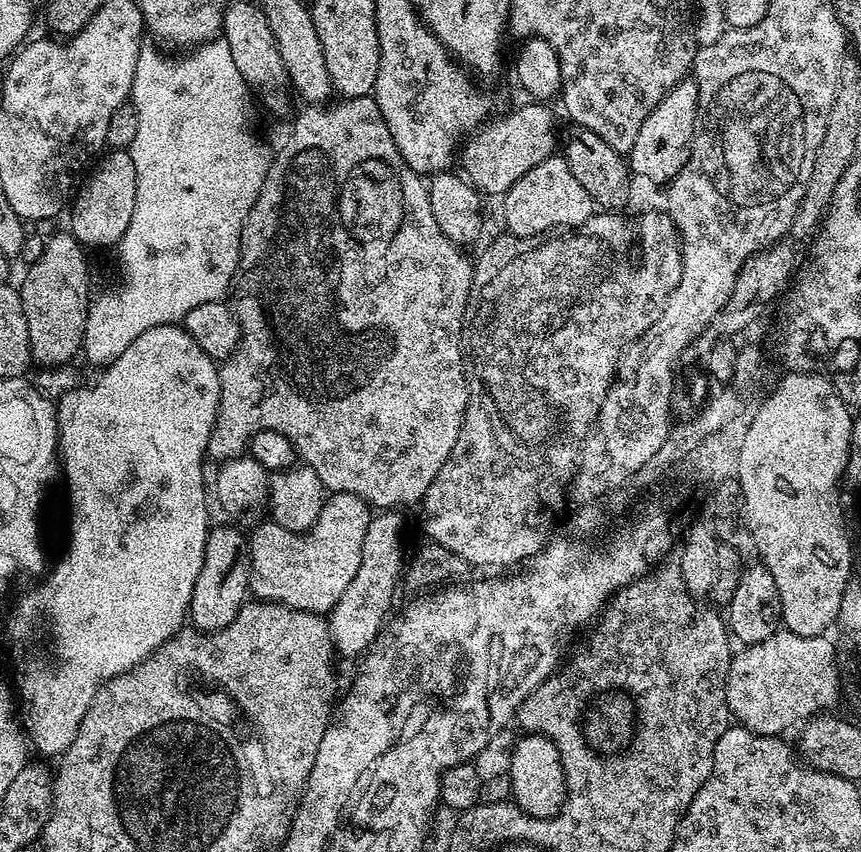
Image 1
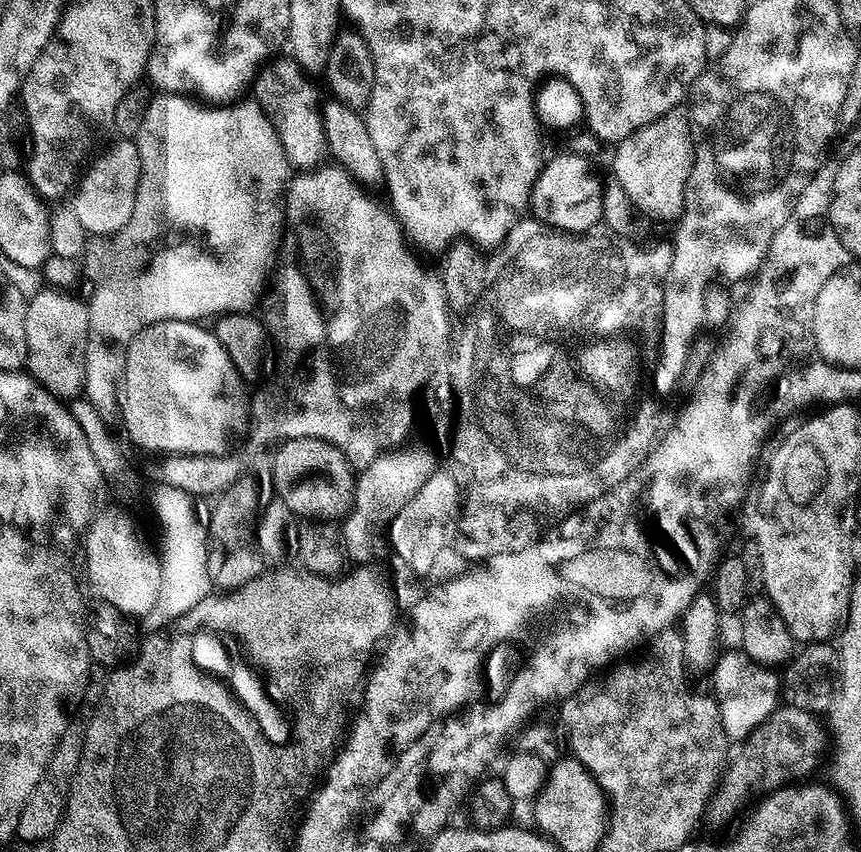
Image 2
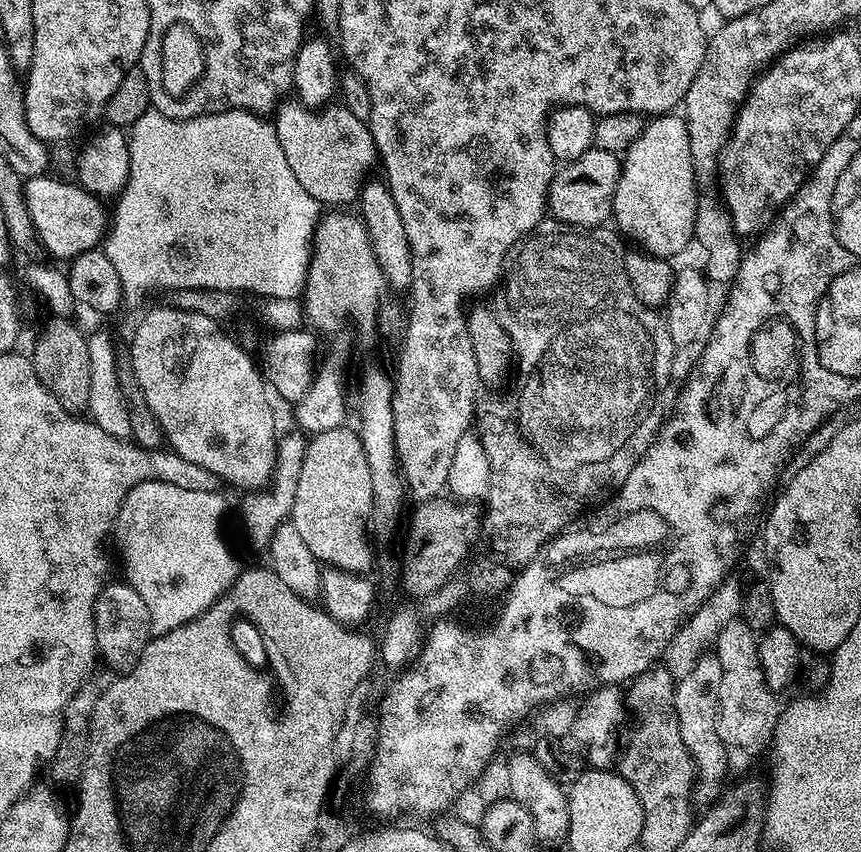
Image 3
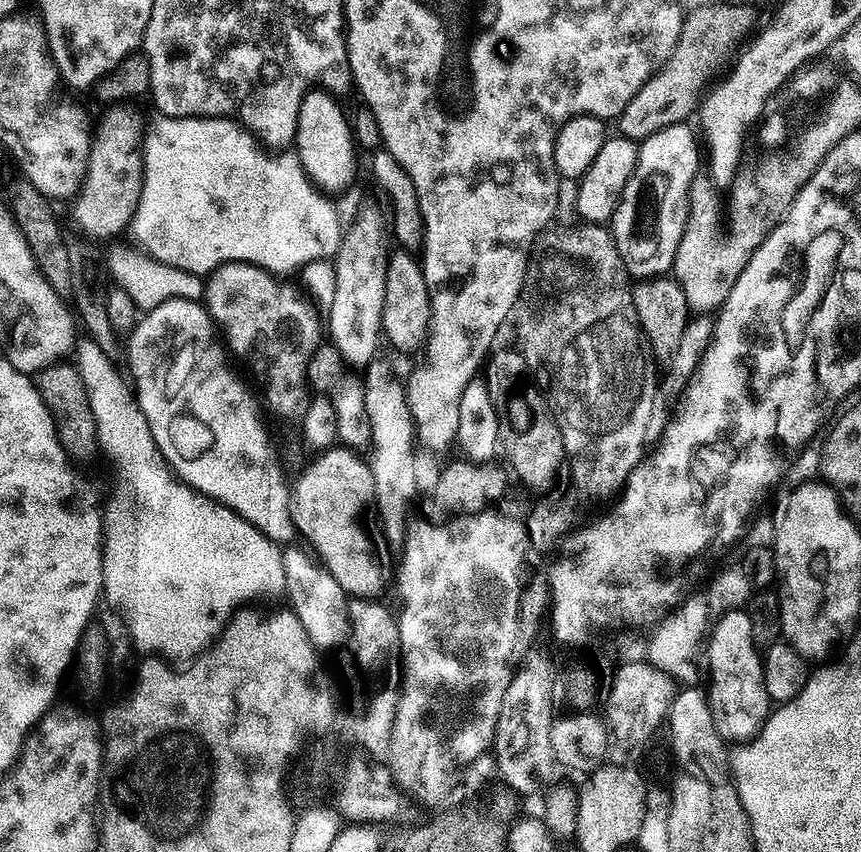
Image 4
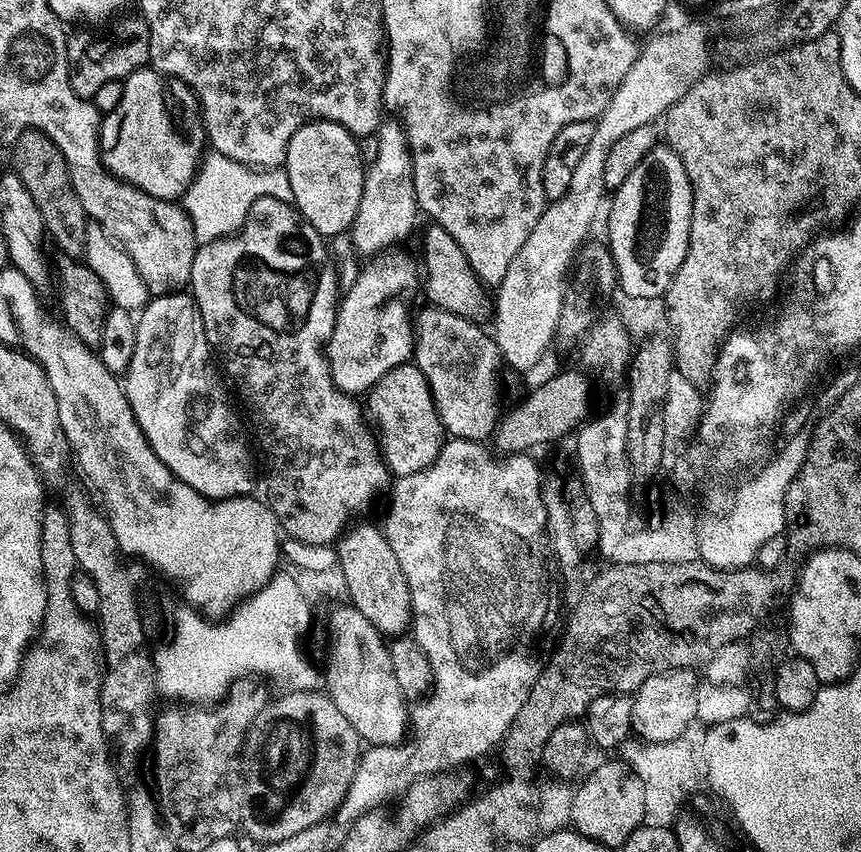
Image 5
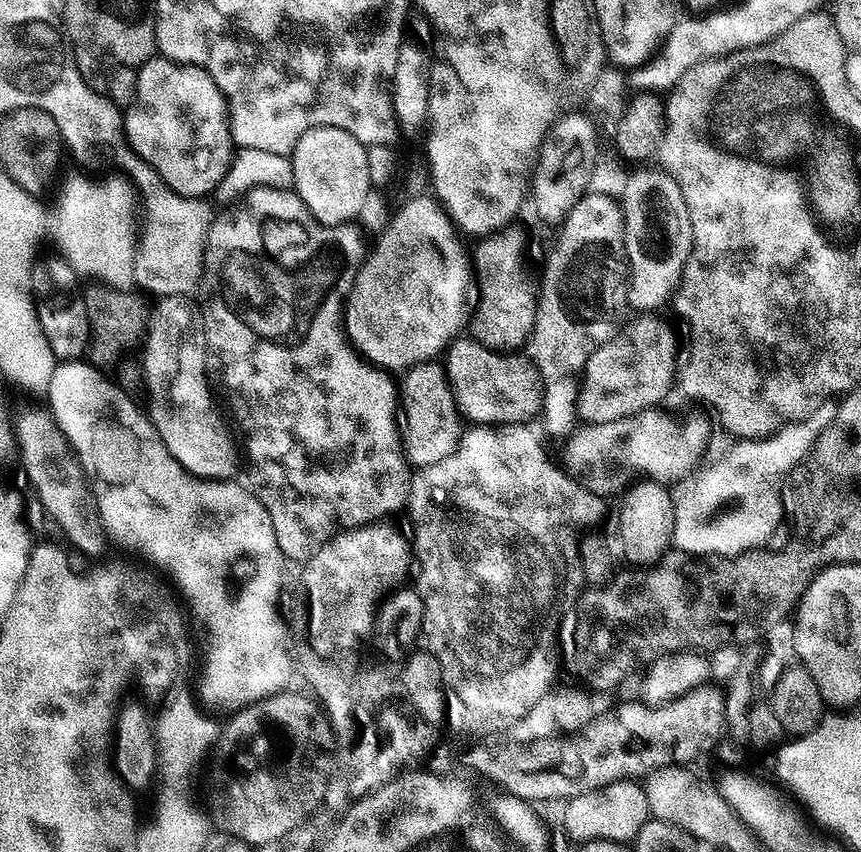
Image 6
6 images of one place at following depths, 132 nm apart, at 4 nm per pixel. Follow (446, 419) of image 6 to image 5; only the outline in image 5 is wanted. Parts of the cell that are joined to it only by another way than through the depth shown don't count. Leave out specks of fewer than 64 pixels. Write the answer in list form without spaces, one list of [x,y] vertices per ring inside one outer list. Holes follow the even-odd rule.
[[[415,362],[394,366],[394,370],[390,370],[382,378],[378,378],[375,386],[368,389],[366,399],[368,399],[366,416],[378,437],[380,457],[384,459],[384,465],[387,466],[389,473],[393,477],[399,478],[406,474],[418,474],[418,470],[429,468],[438,458],[440,448],[446,439],[446,433],[438,418],[438,410],[432,401],[426,378],[419,366]]]

